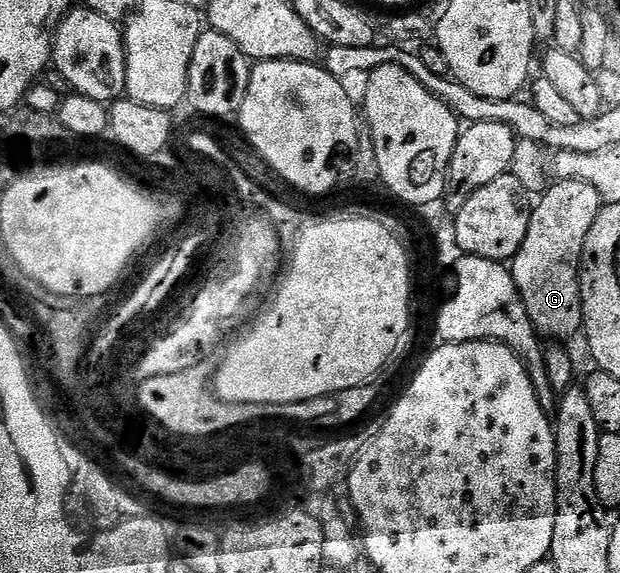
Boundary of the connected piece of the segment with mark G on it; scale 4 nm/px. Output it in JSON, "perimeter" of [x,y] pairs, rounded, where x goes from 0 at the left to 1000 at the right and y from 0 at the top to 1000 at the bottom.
{"perimeter":[[[915,309],[897,316],[903,318],[892,316],[869,340],[871,354],[856,361],[848,415],[842,419],[835,440],[823,452],[826,487],[839,511],[842,531],[855,551],[858,571],[877,593],[910,593],[903,590],[937,581],[942,553],[935,536],[935,449],[942,438],[945,412],[971,365],[968,339],[952,321]]]}

